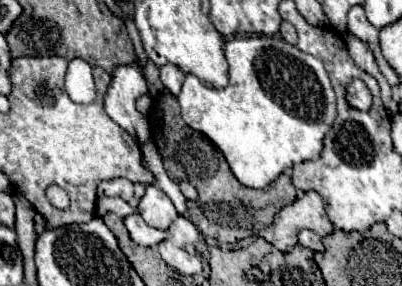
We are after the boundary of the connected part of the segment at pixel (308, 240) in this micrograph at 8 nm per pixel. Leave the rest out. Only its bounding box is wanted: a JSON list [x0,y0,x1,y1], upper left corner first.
[298,230,324,252]

